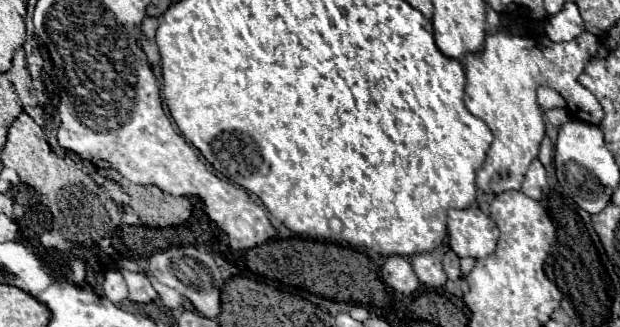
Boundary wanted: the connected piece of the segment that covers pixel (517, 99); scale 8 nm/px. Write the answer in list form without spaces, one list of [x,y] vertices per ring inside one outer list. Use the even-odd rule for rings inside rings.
[[[500,29],[498,33],[486,35],[484,49],[466,55],[466,97],[470,101],[464,103],[468,111],[480,117],[494,133],[486,163],[476,175],[476,183],[484,193],[500,195],[510,189],[520,189],[528,165],[538,157],[544,139],[544,117],[536,103],[536,89],[540,85],[558,91],[566,99],[574,119],[600,125],[604,111],[598,99],[576,81],[590,57],[596,55],[596,49],[598,37],[586,31],[568,43],[554,43],[548,39],[548,45],[538,45],[536,39]]]

